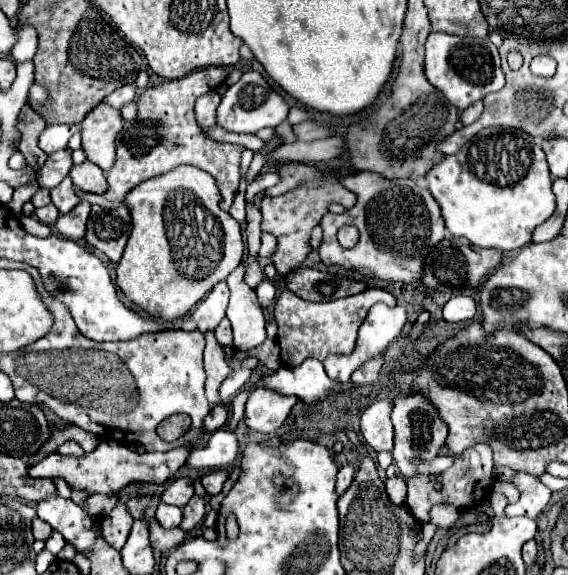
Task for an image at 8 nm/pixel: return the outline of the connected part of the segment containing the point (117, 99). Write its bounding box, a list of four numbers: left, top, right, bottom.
[105,85,136,109]

